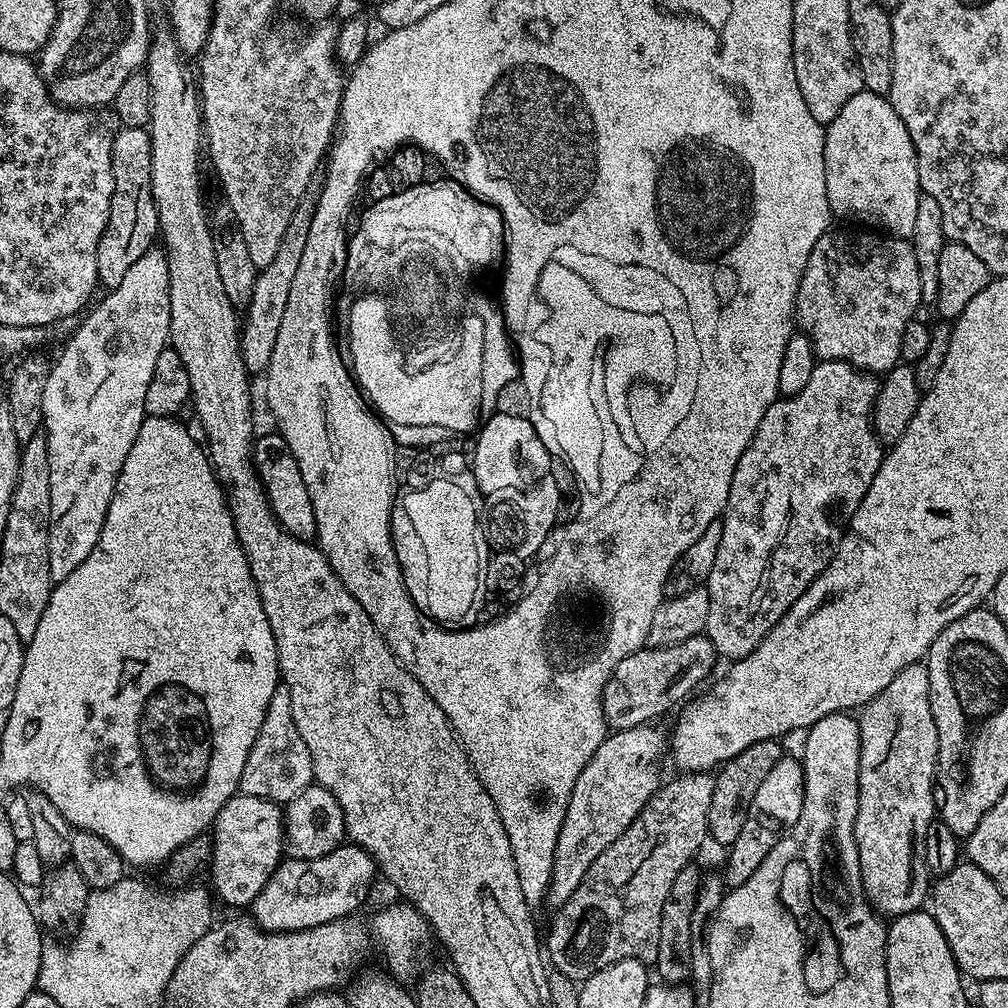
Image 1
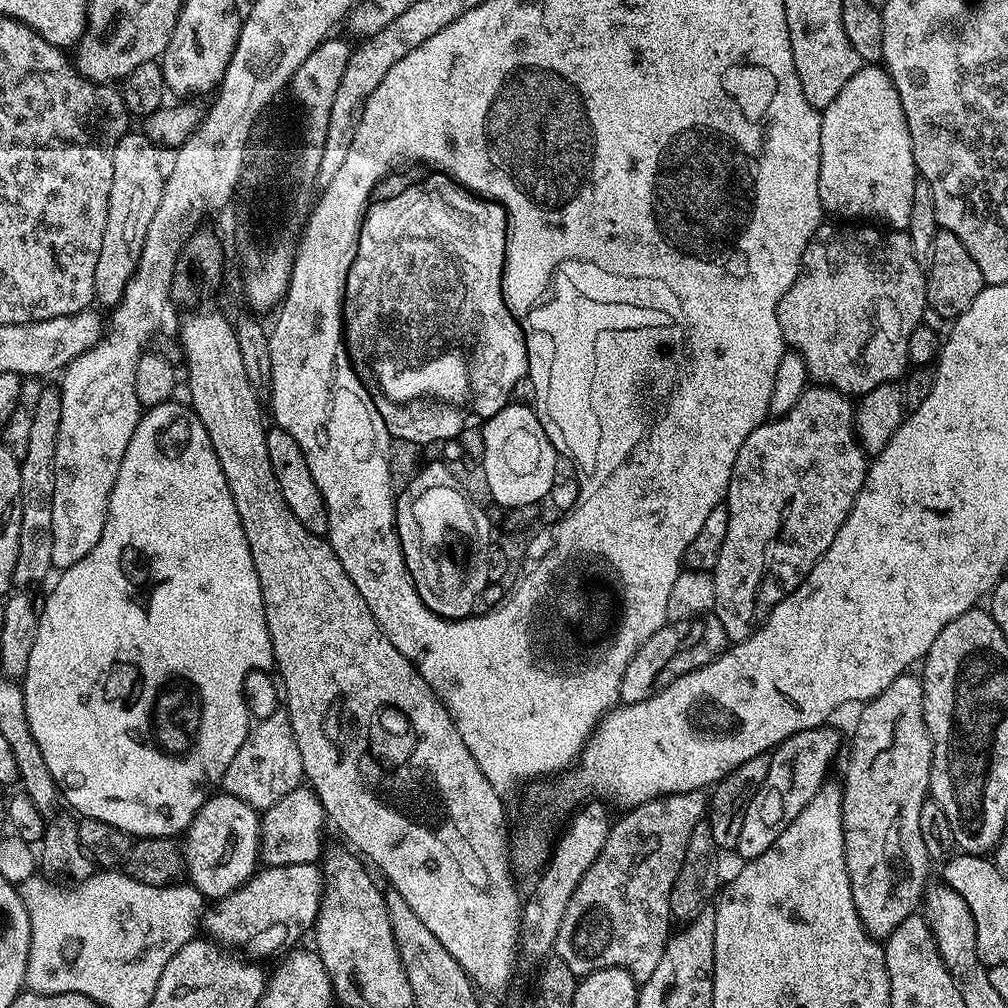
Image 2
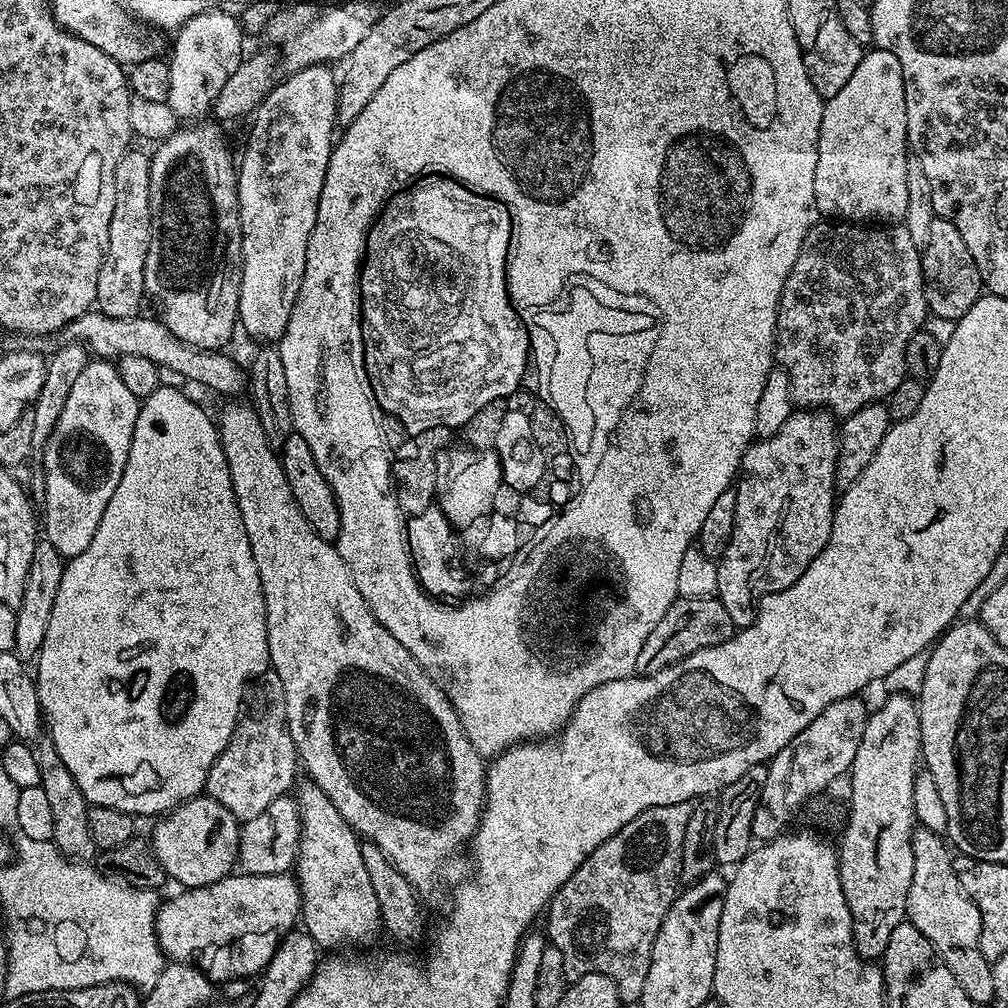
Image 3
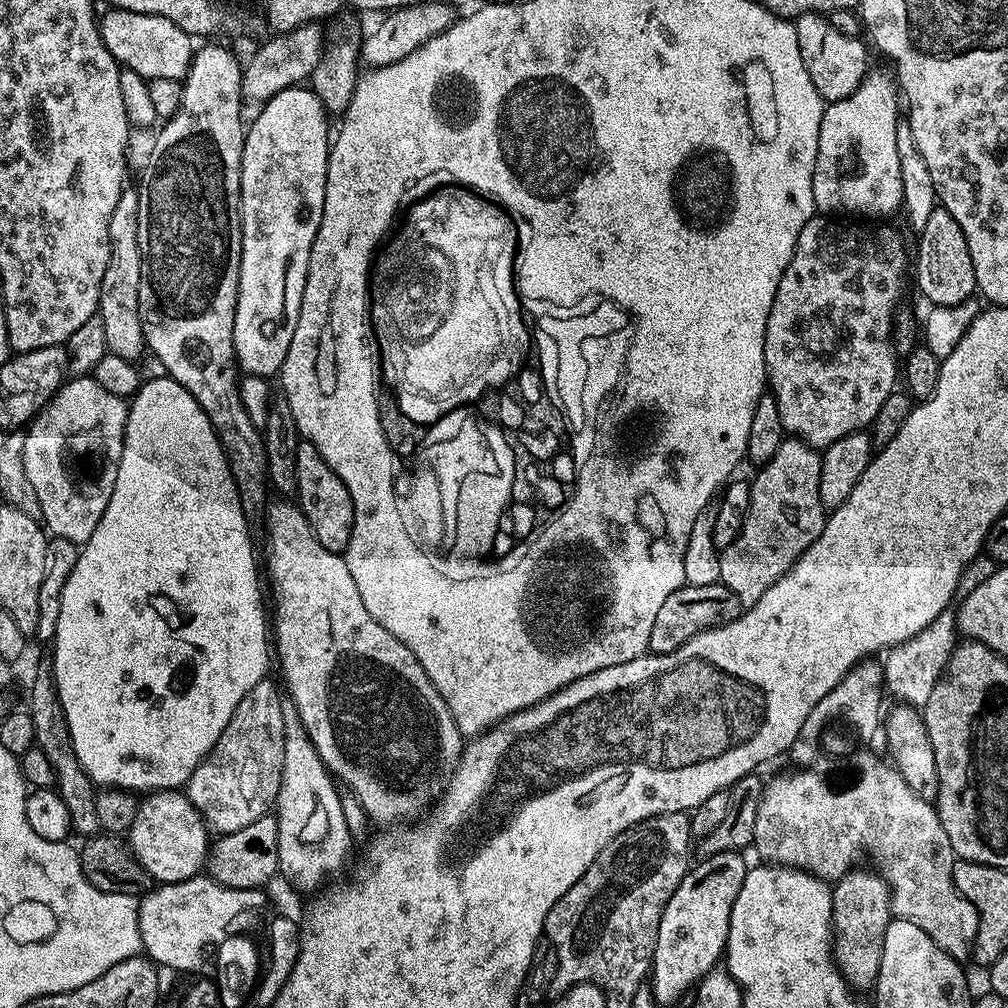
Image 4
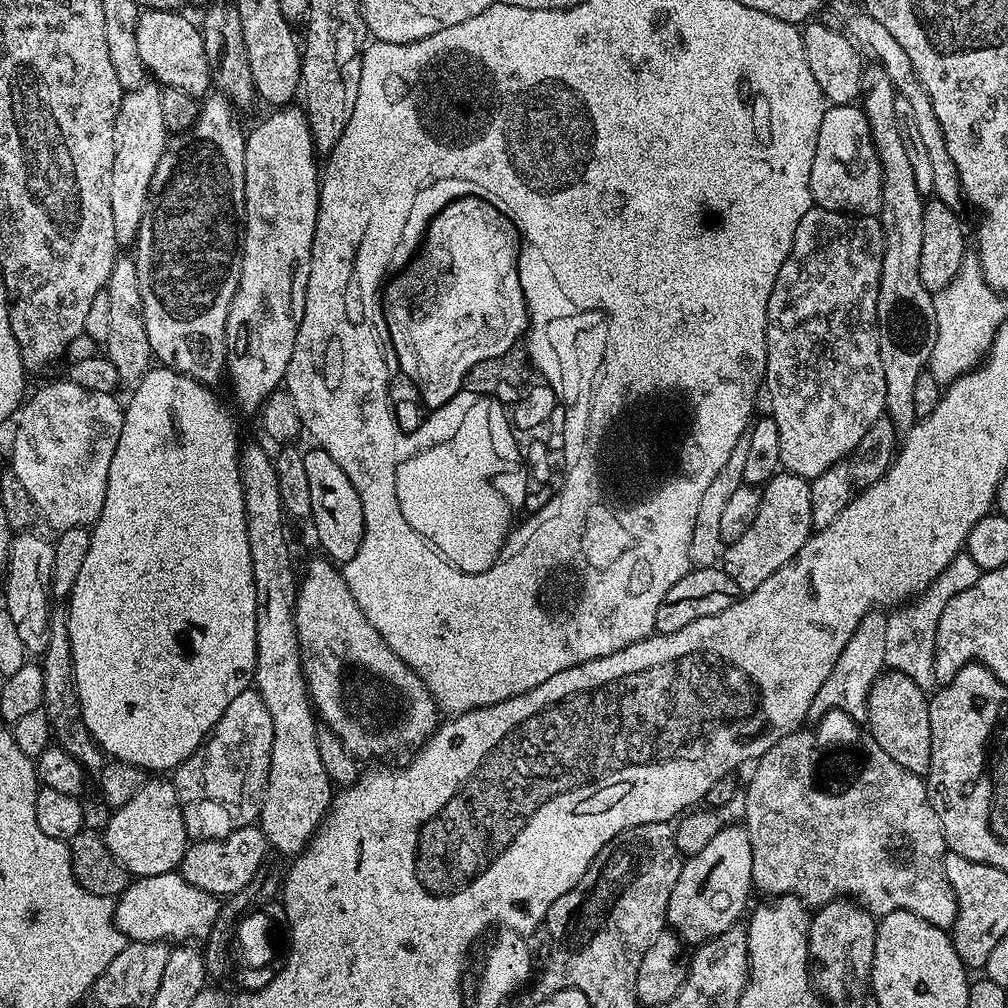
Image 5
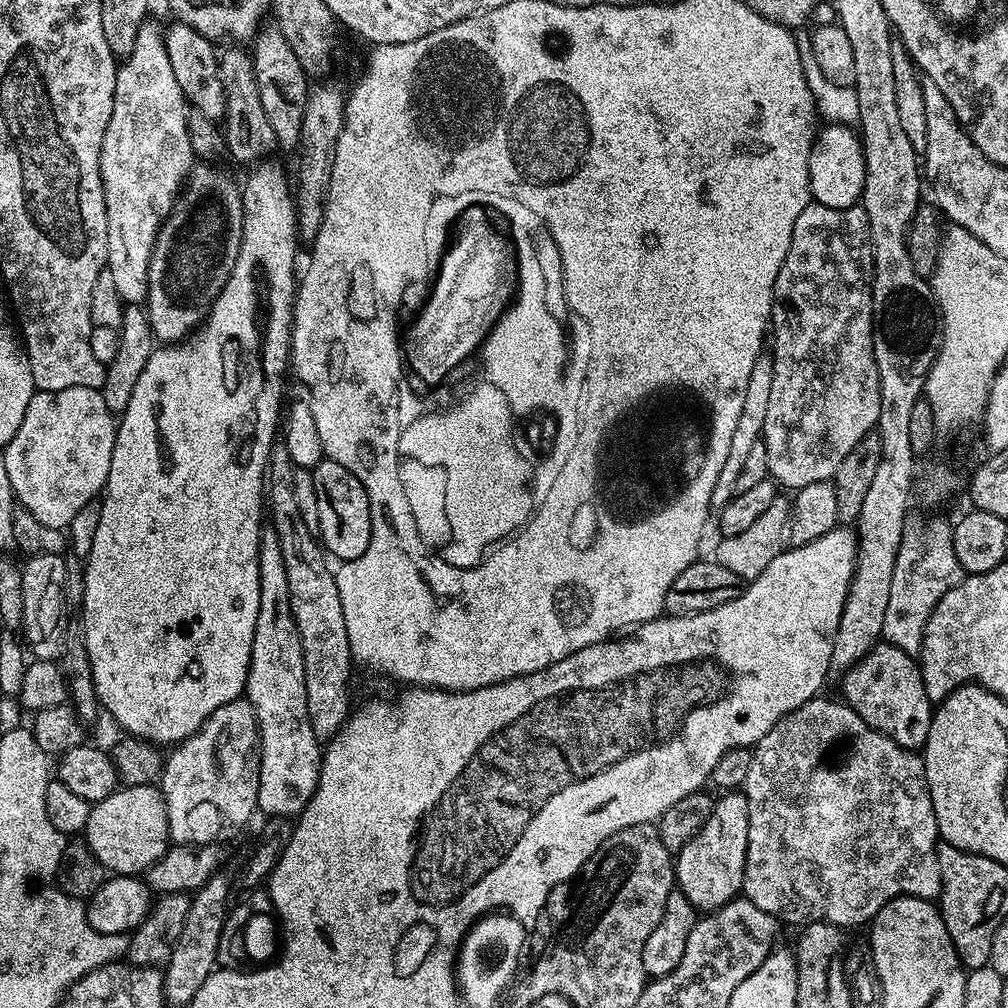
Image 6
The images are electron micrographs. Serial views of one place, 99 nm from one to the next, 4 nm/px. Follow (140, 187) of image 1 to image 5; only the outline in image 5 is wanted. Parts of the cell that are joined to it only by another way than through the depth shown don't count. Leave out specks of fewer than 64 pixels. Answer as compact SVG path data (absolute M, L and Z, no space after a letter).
M117 255L106 291L110 298L110 334L106 334L102 348L114 370L118 370L121 385L135 386L153 367L154 357L150 350L150 338L146 338L146 318L142 318L142 290L138 290L138 270L131 255Z

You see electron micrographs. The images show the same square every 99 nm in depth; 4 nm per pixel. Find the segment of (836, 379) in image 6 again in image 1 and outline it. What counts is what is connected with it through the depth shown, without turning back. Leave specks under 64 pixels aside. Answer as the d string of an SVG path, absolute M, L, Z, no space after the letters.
M830 230L814 242L796 295L794 324L807 336L820 360L841 360L861 372L886 374L901 363L902 330L914 319L920 298L918 258L908 238L881 234L876 230L836 232Z

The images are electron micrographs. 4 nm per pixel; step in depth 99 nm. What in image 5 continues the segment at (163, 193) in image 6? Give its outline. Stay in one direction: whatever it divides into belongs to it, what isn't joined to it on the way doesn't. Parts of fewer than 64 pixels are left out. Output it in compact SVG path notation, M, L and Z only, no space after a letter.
M145 82L132 92L124 92L120 101L118 118L114 126L114 170L110 186L110 210L114 214L114 234L117 245L131 245L144 217L148 189L152 175L168 146L170 133L162 114L161 85Z

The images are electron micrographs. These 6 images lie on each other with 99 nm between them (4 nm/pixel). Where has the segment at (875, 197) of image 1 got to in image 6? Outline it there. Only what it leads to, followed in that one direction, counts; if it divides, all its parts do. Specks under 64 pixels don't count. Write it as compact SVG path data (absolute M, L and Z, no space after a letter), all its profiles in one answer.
M829 123L821 127L810 150L810 190L812 200L831 208L851 208L864 195L866 162L864 146L857 129L846 124Z

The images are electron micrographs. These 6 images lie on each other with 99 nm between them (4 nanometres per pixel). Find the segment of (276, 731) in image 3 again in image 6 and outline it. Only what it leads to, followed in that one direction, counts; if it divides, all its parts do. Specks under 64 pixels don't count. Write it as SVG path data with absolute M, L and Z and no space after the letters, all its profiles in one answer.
M246 698L232 700L226 706L214 710L214 714L206 718L196 733L167 753L158 787L166 802L169 841L172 844L220 844L238 835L247 826L252 811L257 811L259 785L260 727L254 706L250 706Z

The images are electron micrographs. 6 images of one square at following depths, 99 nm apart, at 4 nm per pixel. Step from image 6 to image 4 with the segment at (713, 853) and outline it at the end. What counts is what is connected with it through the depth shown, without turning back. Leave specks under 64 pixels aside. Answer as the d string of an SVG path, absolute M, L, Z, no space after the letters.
M740 852L703 857L701 864L689 867L678 890L666 902L650 969L650 987L660 1005L676 1004L684 995L687 997L700 979L721 963L730 930L730 910L750 867L742 857Z

